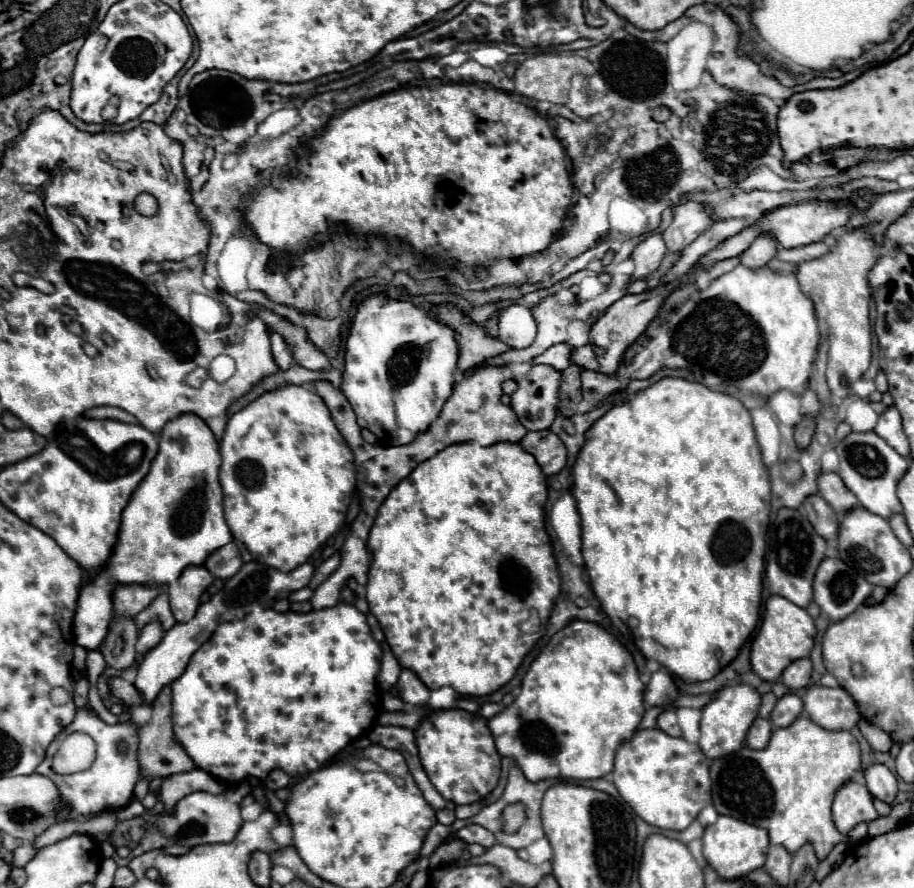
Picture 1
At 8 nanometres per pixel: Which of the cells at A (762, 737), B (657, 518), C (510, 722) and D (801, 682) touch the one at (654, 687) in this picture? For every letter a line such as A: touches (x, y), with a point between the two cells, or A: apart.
A: apart
B: touches (669, 671)
C: touches (643, 697)
D: apart

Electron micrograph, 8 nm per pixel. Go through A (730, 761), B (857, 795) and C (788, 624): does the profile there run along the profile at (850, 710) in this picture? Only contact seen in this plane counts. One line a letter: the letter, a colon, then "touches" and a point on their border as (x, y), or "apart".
A: touches (822, 726)
B: apart
C: apart

